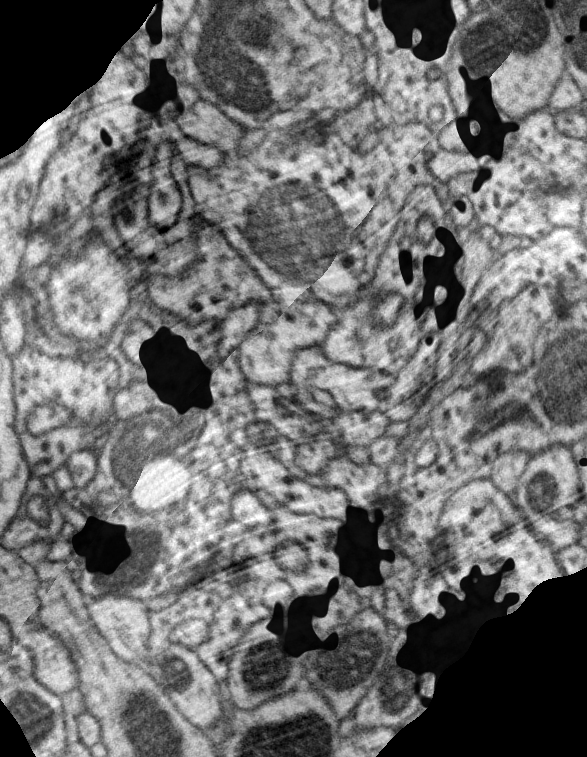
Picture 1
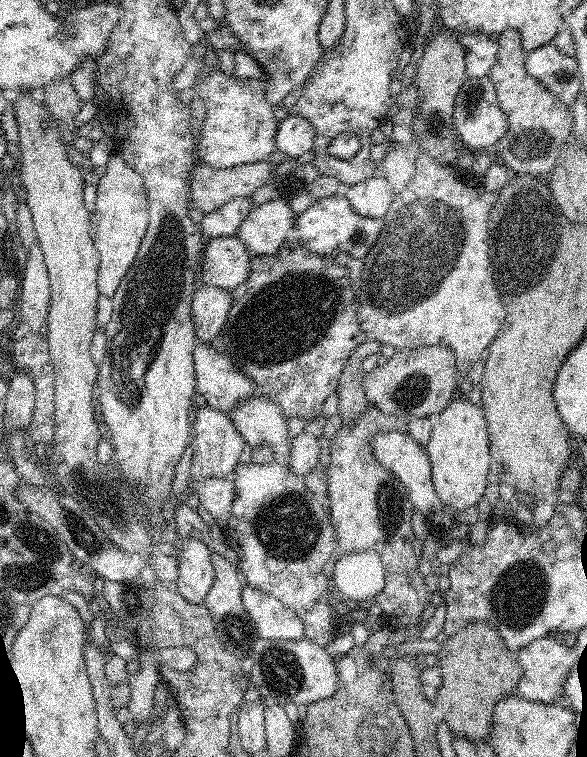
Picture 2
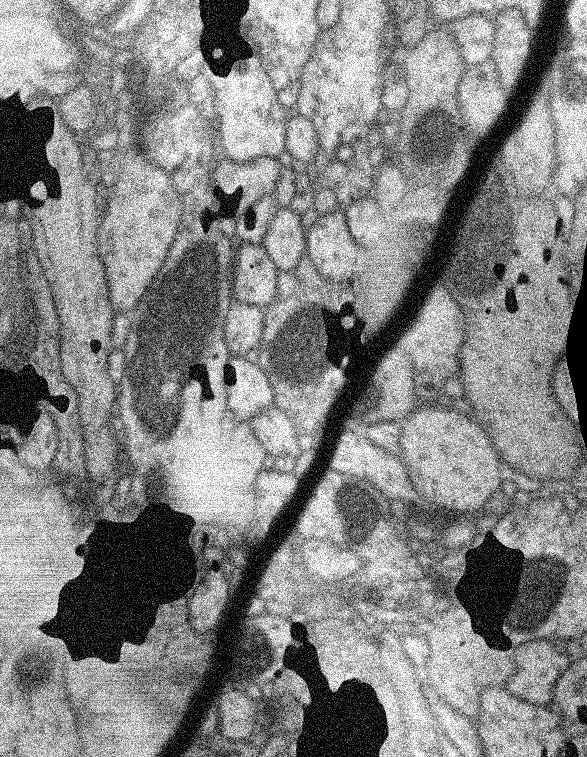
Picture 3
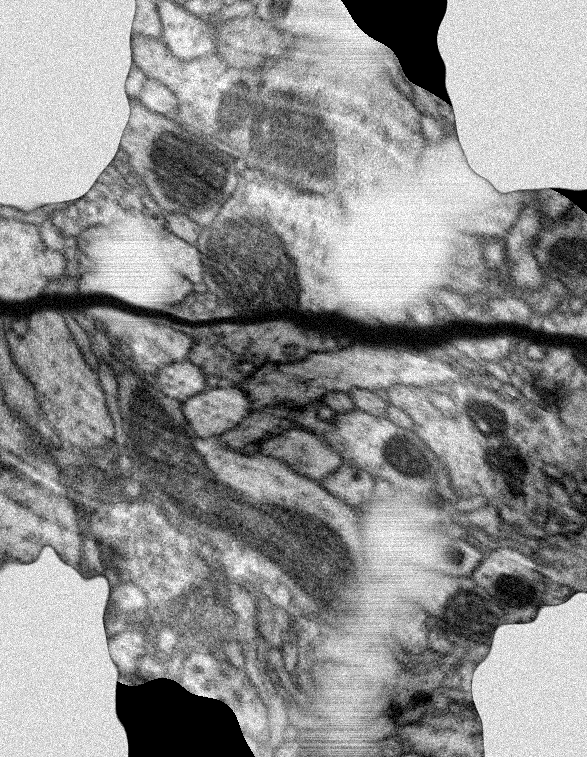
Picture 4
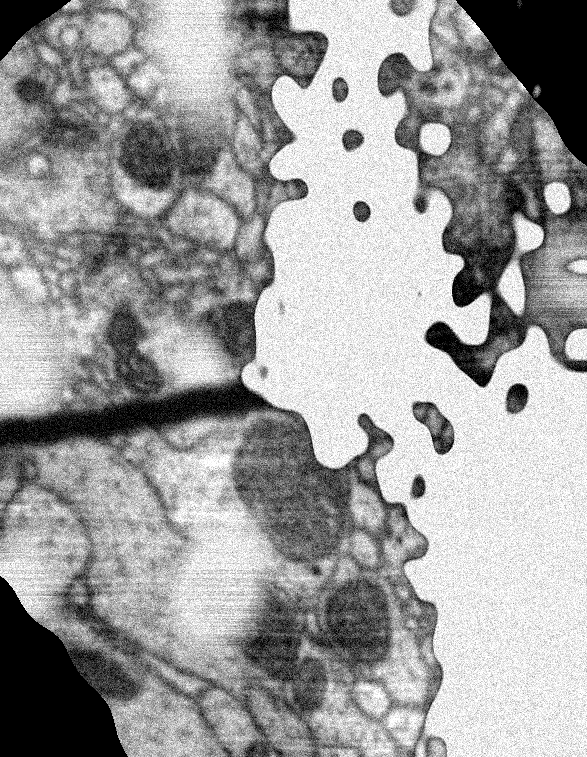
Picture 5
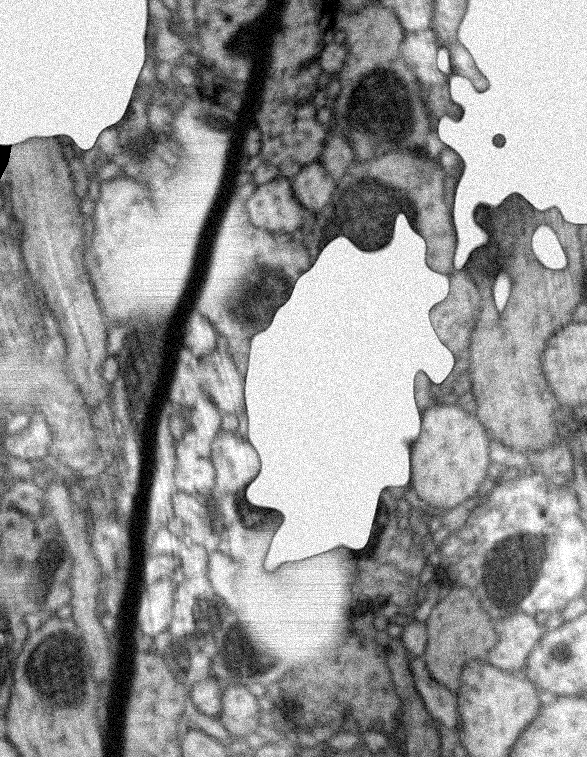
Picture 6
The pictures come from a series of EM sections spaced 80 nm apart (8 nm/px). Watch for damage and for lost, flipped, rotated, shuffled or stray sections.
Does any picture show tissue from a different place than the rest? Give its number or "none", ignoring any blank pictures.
1

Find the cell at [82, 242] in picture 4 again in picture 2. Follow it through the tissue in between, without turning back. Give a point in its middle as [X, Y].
[294, 137]

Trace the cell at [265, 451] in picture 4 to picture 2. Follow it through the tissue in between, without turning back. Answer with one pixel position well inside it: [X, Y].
[217, 448]

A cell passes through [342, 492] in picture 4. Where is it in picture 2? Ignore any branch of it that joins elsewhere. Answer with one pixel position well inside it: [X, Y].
[216, 496]

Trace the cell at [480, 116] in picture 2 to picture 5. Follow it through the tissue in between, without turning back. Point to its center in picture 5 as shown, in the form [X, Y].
[373, 701]

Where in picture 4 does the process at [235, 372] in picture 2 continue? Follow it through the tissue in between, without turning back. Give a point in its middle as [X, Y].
[216, 411]

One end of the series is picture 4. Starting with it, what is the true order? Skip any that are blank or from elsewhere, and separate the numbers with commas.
4, 5, 6, 3, 2

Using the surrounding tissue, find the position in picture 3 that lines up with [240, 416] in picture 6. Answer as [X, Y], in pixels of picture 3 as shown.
[276, 451]

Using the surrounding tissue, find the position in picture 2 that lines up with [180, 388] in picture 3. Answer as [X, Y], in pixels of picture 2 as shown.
[145, 368]

